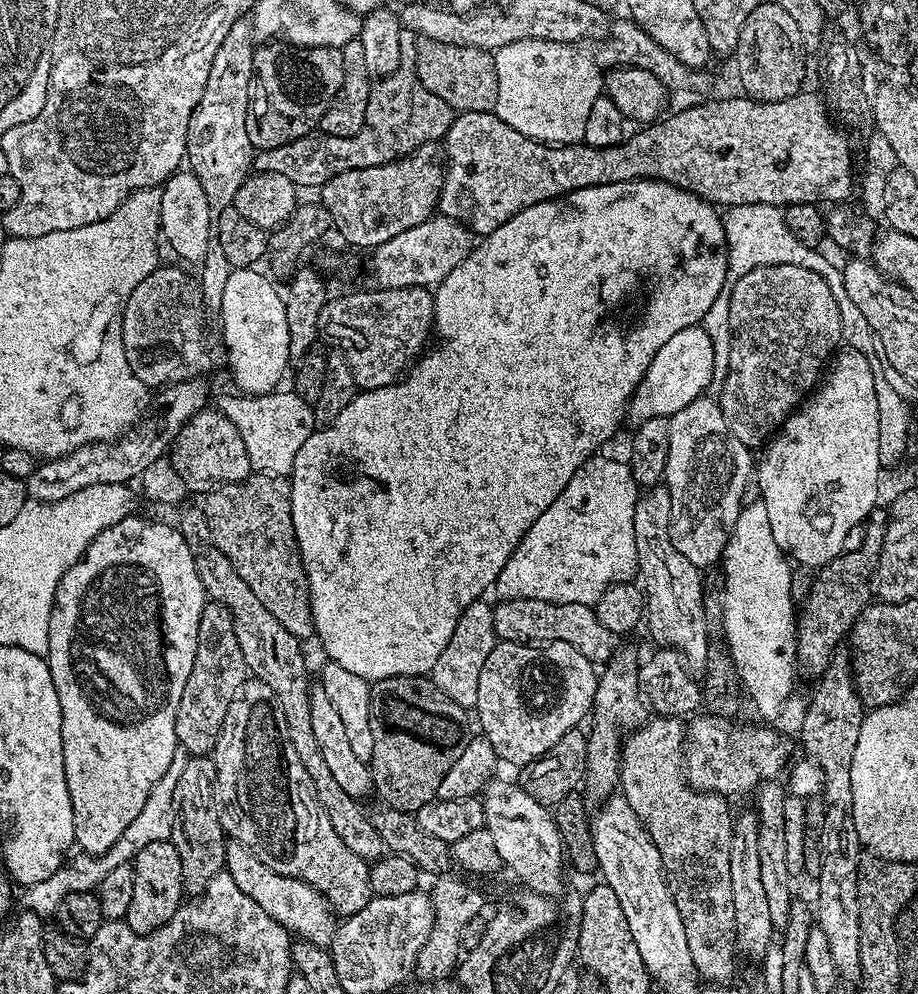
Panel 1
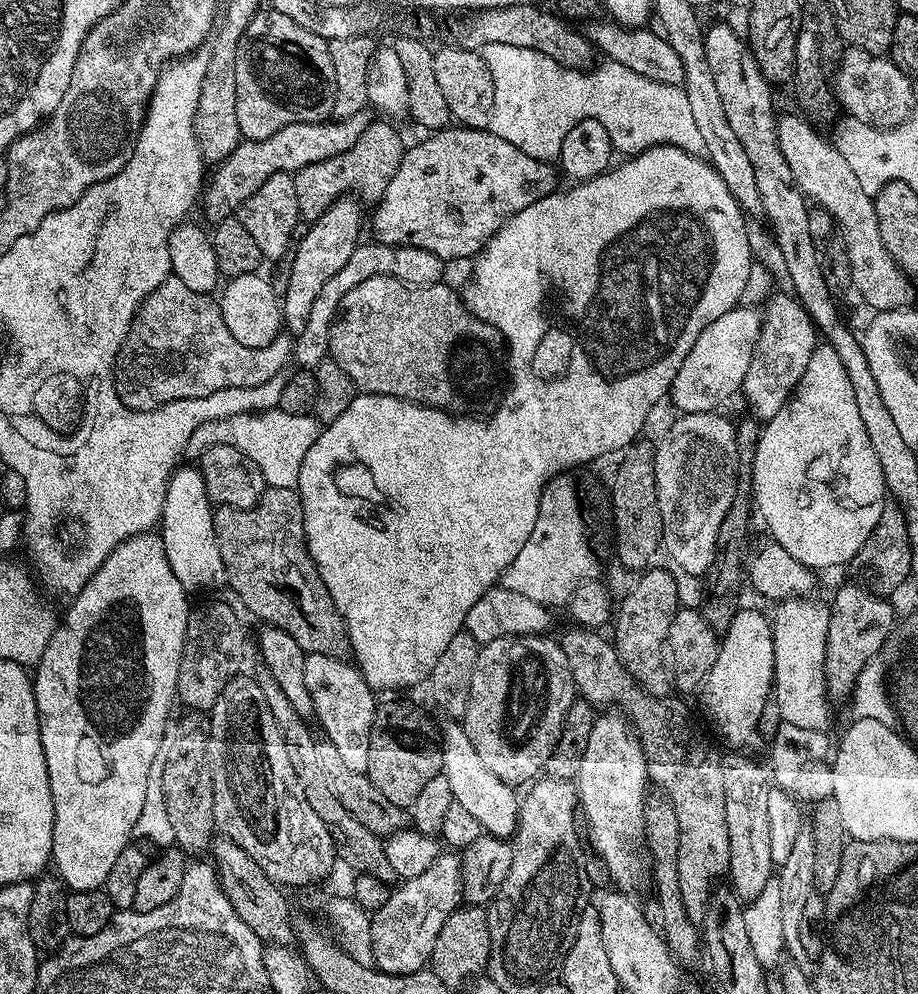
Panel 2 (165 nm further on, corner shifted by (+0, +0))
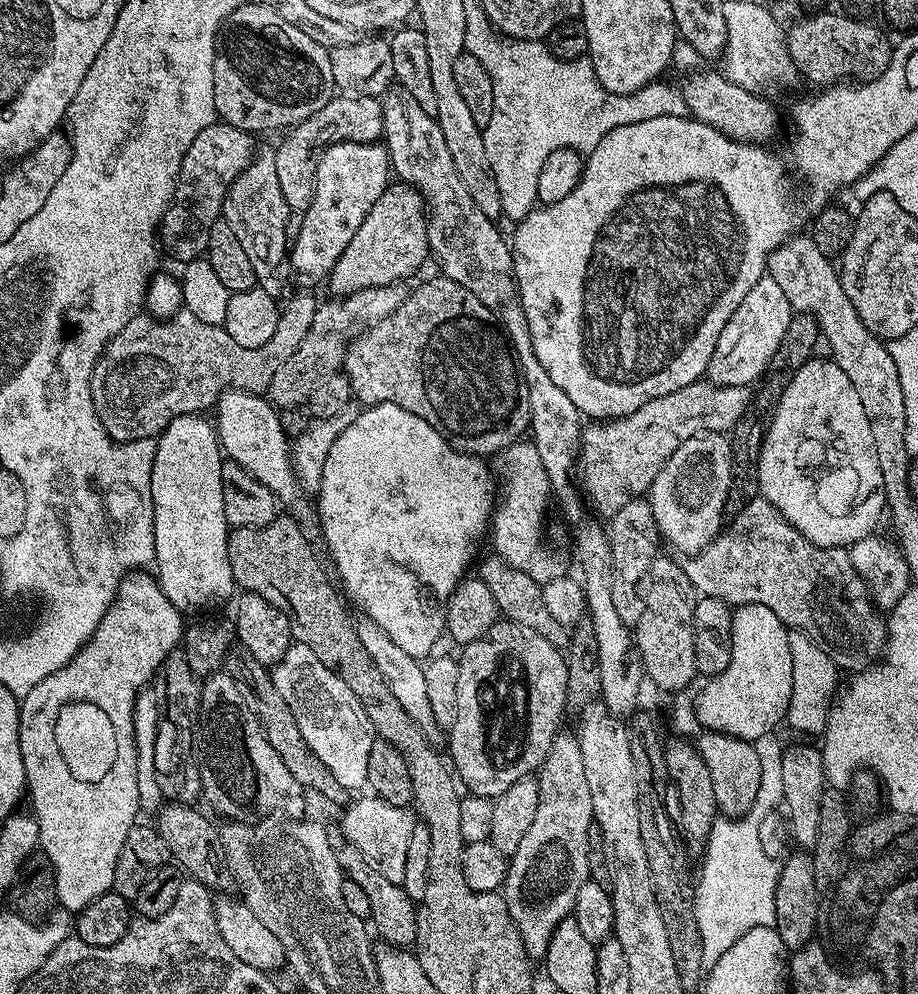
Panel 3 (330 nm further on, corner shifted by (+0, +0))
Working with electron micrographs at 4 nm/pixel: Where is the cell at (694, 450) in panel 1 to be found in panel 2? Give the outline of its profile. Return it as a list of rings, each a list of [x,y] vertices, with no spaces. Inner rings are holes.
[[[686,412],[677,415],[668,433],[656,444],[654,478],[658,486],[658,510],[662,514],[663,551],[688,576],[703,577],[710,562],[714,562],[715,539],[730,504],[734,502],[738,454],[736,453],[736,430],[733,421],[715,412]]]

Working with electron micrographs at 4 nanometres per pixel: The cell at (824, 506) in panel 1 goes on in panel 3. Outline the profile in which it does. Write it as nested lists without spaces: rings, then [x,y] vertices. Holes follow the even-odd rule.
[[[830,358],[806,361],[786,386],[766,429],[757,462],[758,492],[780,511],[790,526],[823,548],[848,548],[877,531],[876,523],[886,512],[882,466],[878,466],[866,410],[862,410],[858,393],[854,391],[850,378],[846,378],[842,366]]]

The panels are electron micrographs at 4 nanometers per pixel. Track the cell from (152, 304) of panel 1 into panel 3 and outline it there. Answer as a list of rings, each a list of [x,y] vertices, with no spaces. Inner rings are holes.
[[[312,294],[300,295],[304,296],[296,296],[288,305],[283,305],[274,338],[270,338],[266,346],[257,348],[238,346],[223,326],[202,322],[202,318],[194,318],[194,314],[187,310],[176,312],[169,320],[157,320],[151,315],[141,314],[126,322],[118,335],[105,344],[90,382],[94,410],[109,438],[117,442],[150,440],[159,437],[174,418],[207,413],[207,408],[209,411],[223,392],[267,393],[270,382],[274,382],[274,374],[278,374],[278,370],[296,353],[302,338],[306,338],[310,330],[310,322],[314,322],[318,300]]]

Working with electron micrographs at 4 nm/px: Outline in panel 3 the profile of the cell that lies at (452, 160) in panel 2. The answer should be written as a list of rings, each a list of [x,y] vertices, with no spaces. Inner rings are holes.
[[[403,182],[389,183],[388,188],[370,206],[366,218],[362,218],[362,226],[358,226],[358,234],[350,241],[350,246],[342,250],[342,258],[334,266],[334,270],[328,275],[327,287],[332,287],[337,297],[349,296],[351,292],[361,292],[367,288],[380,288],[384,284],[398,284],[407,281],[407,276],[412,276],[424,264],[424,259],[429,259],[428,251],[428,218],[424,207],[424,200],[415,188]]]

